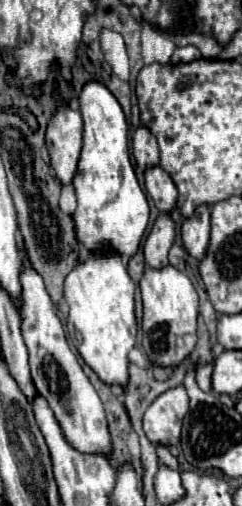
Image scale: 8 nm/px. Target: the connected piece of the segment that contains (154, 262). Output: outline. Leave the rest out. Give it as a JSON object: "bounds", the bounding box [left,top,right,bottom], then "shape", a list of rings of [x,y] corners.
{"bounds":[143,213,175,269],"shape":[[[167,213],[159,215],[159,219],[155,221],[151,233],[145,239],[143,245],[143,253],[145,253],[145,263],[153,269],[161,269],[167,265],[167,253],[169,247],[175,241],[175,225],[169,219]]]}

